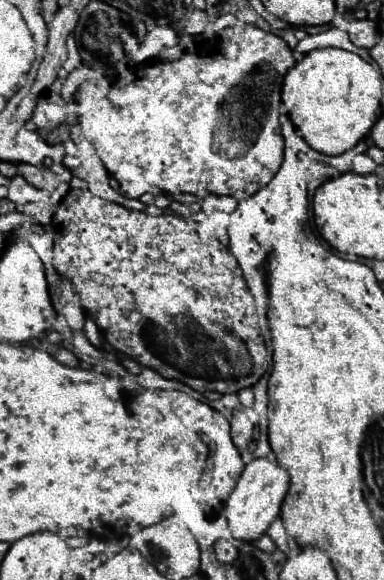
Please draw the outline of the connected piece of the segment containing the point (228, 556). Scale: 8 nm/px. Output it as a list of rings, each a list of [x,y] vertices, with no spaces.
[[[218,539],[218,541],[214,543],[214,553],[216,553],[216,557],[218,557],[220,561],[228,563],[228,561],[232,561],[232,559],[236,557],[236,547],[234,547],[230,541],[226,541],[226,539]]]

